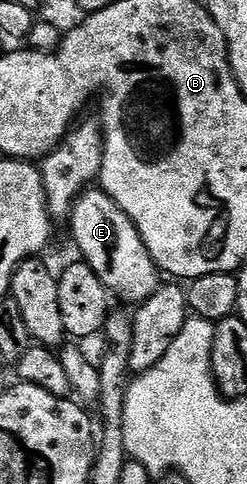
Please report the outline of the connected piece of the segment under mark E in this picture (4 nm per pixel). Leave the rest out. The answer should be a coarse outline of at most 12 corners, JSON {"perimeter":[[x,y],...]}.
{"perimeter":[[90,188],[67,226],[110,295],[146,302],[157,265],[133,221]]}

